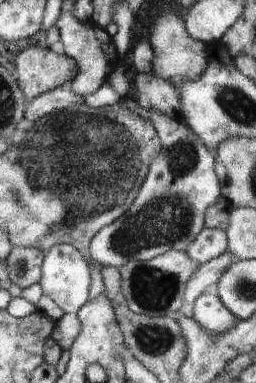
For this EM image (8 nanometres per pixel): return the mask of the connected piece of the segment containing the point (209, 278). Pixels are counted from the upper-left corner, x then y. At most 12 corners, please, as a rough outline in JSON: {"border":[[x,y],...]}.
{"border":[[231,251],[203,263],[187,283],[179,312],[193,319],[195,299],[239,259]]}

